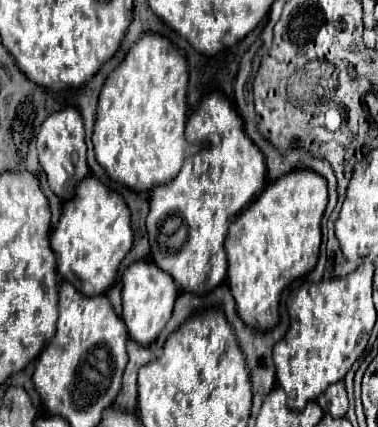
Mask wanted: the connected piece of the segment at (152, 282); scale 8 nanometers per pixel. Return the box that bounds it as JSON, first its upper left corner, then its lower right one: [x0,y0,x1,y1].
[122,261,178,345]

